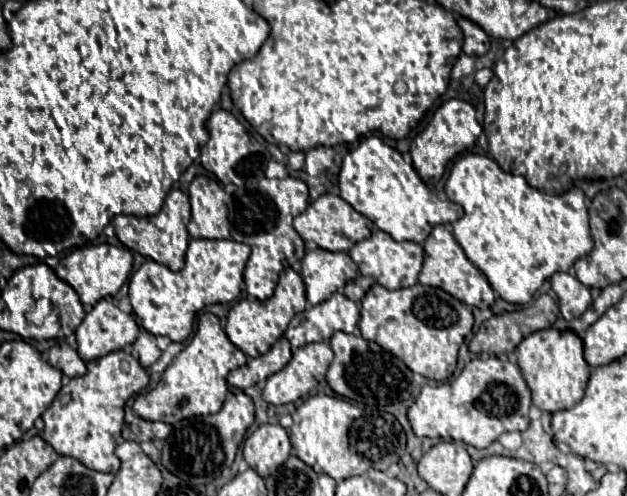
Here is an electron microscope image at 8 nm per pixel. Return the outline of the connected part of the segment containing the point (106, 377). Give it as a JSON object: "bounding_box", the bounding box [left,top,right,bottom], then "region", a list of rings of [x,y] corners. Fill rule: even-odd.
{"bounding_box":[42,350,150,474],"region":[[[116,350],[88,362],[88,372],[84,376],[72,378],[66,386],[62,386],[50,408],[42,414],[42,438],[58,454],[72,456],[90,470],[116,474],[120,468],[120,460],[116,458],[114,448],[124,426],[122,408],[130,396],[148,386],[148,380],[150,378],[140,362],[124,350]]]}

